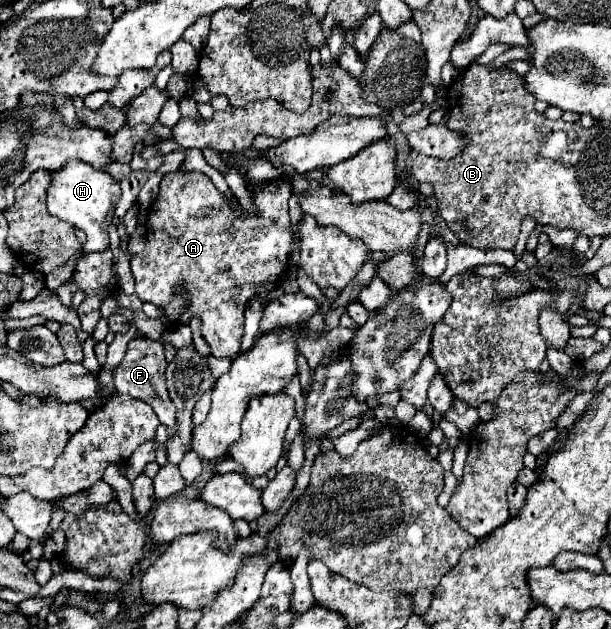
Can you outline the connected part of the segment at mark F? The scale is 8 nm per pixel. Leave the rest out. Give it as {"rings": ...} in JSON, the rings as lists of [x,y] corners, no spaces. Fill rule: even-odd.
{"rings":[[[134,338],[128,342],[124,360],[114,368],[114,386],[120,394],[128,394],[132,398],[148,402],[158,420],[168,426],[168,434],[174,434],[174,404],[166,392],[164,384],[164,370],[166,370],[166,360],[164,360],[164,346],[162,342],[152,342],[148,338]]]}

